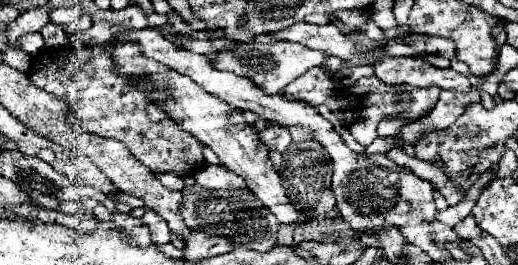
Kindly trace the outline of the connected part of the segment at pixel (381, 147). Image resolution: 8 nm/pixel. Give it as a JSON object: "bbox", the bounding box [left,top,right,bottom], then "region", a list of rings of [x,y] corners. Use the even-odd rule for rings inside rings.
{"bbox":[367,138,399,154],"region":[[[375,138],[367,146],[367,154],[387,154],[387,150],[391,150],[393,146],[399,146],[393,142],[393,138]]]}

